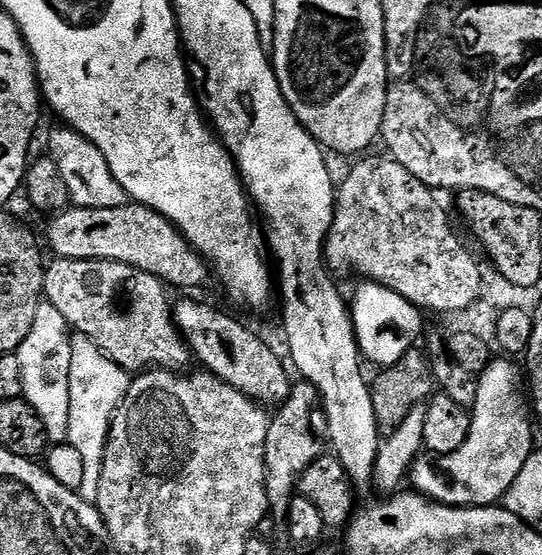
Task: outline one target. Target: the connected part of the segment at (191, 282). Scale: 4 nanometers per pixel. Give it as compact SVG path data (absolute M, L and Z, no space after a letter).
M129 204L118 208L82 208L72 206L53 214L48 222L48 246L53 250L56 258L70 260L110 260L130 264L142 272L150 272L150 276L160 278L169 287L177 286L180 290L196 290L204 281L210 278L210 267L204 261L204 256L196 251L184 238L183 232L166 216L154 212L148 206Z

